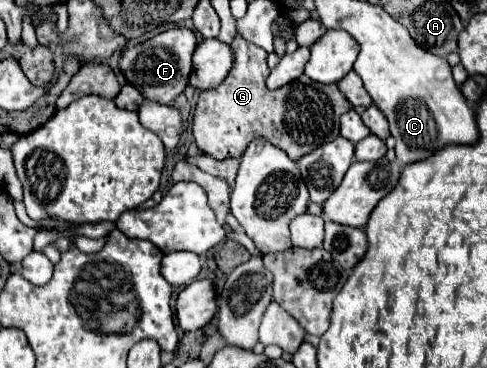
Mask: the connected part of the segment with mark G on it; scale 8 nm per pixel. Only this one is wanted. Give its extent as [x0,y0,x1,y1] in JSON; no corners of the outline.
[194,34,352,160]

